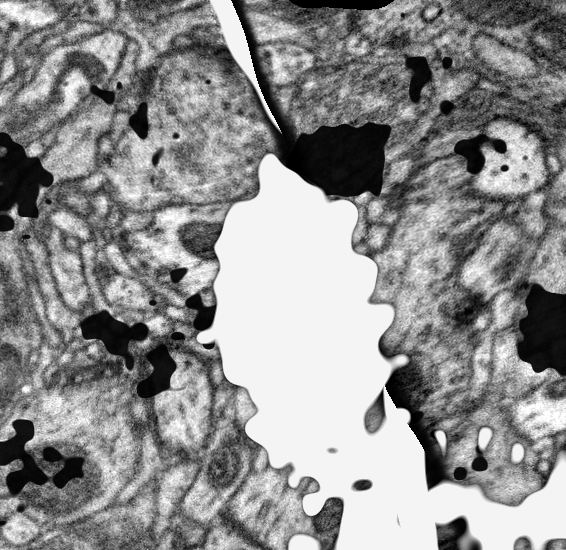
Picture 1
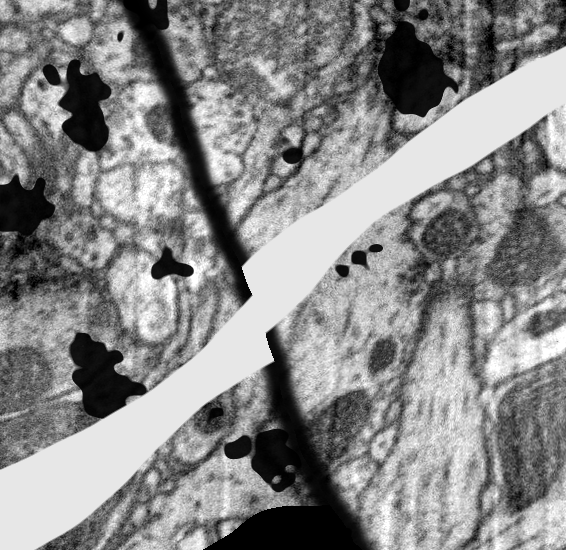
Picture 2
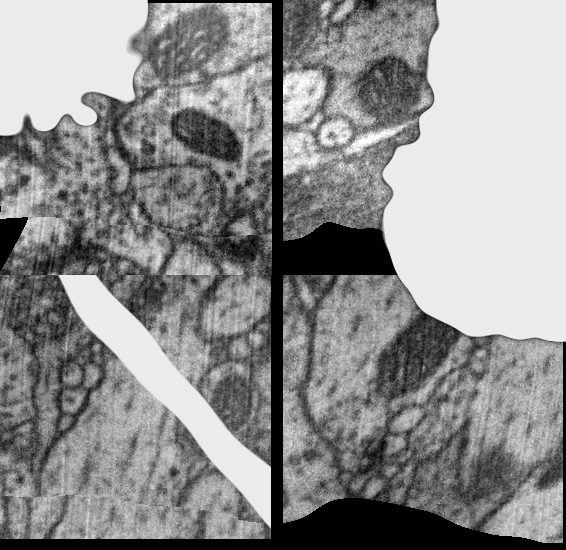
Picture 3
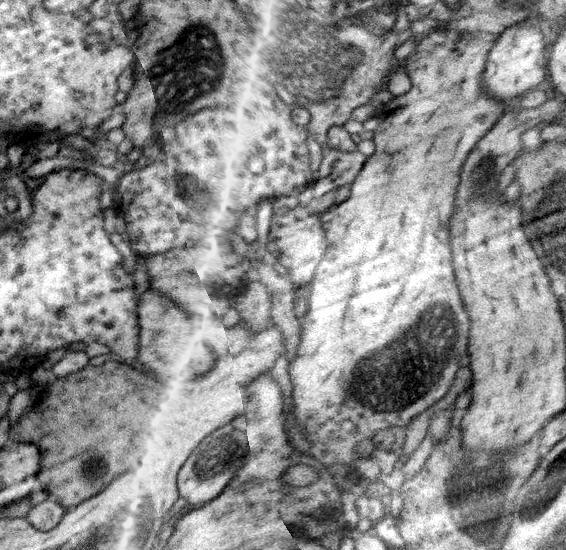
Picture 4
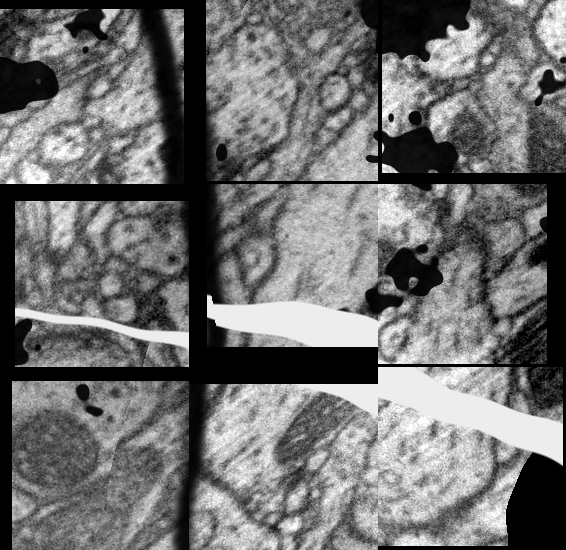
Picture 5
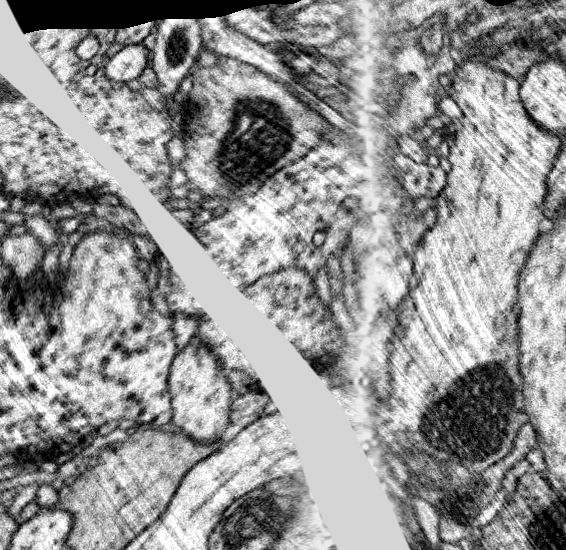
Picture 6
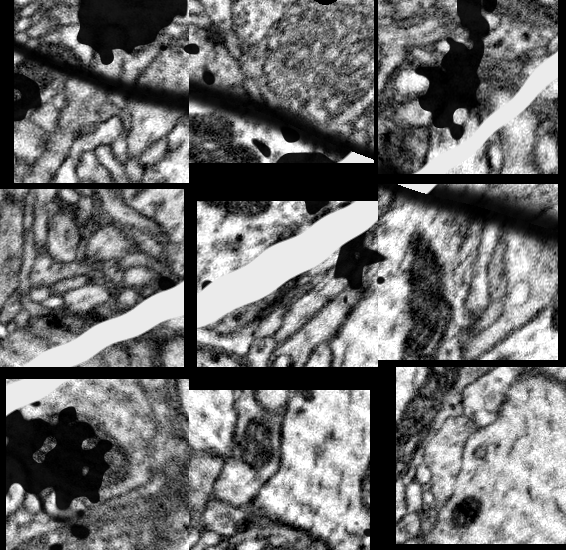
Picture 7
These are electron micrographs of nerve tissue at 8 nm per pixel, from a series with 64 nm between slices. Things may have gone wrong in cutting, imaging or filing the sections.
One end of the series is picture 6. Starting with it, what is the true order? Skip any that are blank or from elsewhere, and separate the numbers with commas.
6, 4, 3, 2, 5, 1, 7

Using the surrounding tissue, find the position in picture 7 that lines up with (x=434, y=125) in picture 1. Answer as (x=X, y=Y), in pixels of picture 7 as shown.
(x=390, y=90)

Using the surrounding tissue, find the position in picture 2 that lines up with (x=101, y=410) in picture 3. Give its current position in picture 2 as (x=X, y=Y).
(x=312, y=175)

